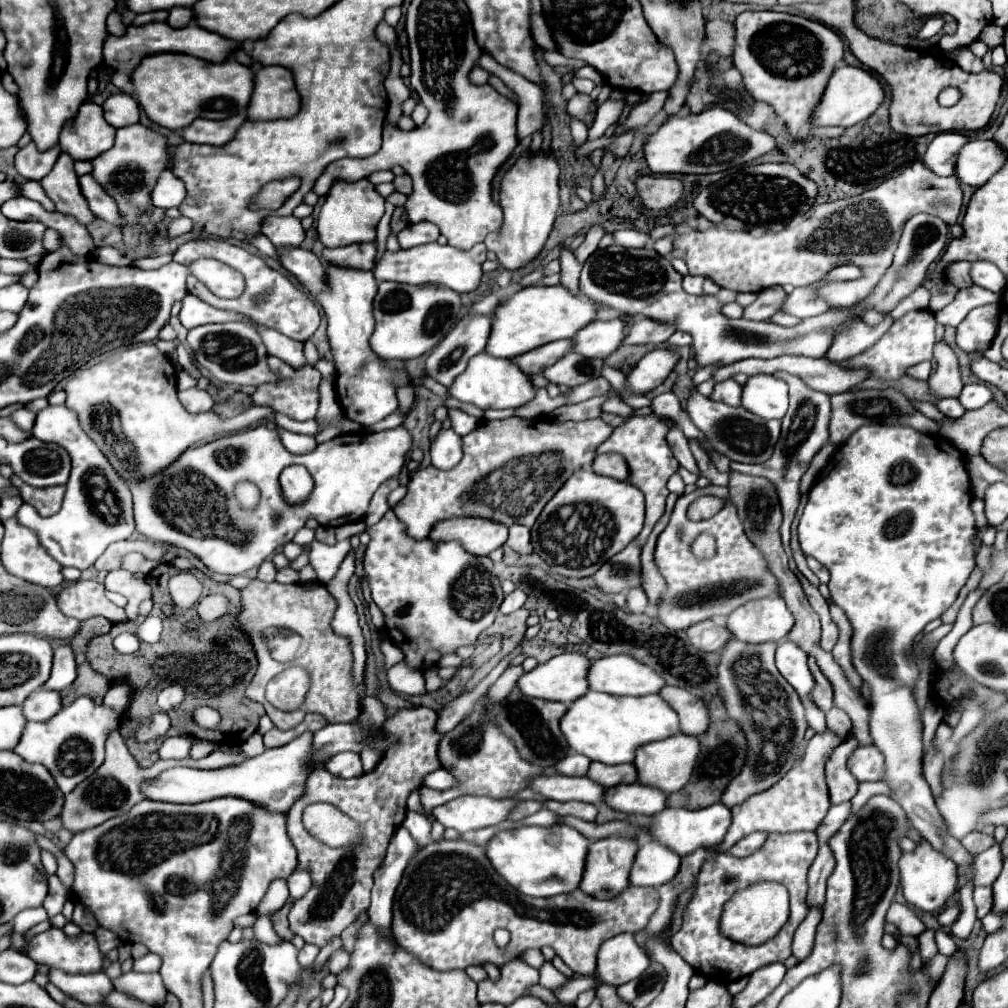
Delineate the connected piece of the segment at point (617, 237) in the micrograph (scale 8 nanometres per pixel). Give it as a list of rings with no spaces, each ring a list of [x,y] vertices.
[[[618,230],[618,232],[612,232],[612,236],[614,236],[614,242],[624,248],[644,248],[650,240],[648,234],[638,230]]]

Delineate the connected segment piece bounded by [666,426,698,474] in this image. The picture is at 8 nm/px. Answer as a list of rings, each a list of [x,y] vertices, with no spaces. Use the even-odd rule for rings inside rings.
[[[674,426],[674,428],[666,434],[666,442],[668,442],[674,458],[678,460],[678,464],[684,466],[686,470],[698,474],[698,466],[694,464],[694,456],[692,456],[692,452],[690,452],[688,440],[686,440],[686,436],[682,434],[682,430],[680,430],[678,426]]]

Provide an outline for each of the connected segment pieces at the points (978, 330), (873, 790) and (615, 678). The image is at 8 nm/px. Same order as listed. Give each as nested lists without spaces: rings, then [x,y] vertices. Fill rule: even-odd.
[[[996,304],[974,308],[956,328],[958,346],[968,354],[988,350],[996,336],[996,324],[994,324],[996,314],[998,314]]]
[[[864,782],[864,784],[860,784],[858,794],[852,798],[852,802],[854,802],[854,812],[856,812],[856,808],[862,808],[862,804],[864,804],[868,798],[876,796],[876,794],[886,794],[886,796],[890,796],[890,786],[888,786],[886,782]]]
[[[606,656],[594,660],[588,670],[588,684],[592,690],[618,696],[658,694],[666,686],[662,676],[632,656]]]

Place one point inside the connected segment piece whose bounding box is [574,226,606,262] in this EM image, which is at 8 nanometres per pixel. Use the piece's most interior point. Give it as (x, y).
(590, 243)

